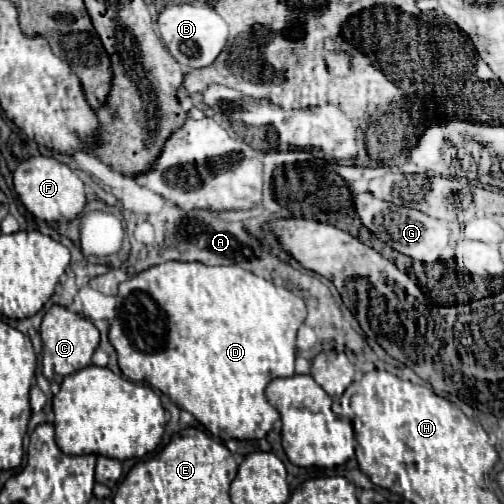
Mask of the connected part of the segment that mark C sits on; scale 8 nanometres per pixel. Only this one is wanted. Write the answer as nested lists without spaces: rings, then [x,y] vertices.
[[[54,304],[42,318],[40,336],[42,336],[42,346],[44,346],[44,360],[42,360],[44,376],[50,382],[58,382],[58,384],[62,382],[64,376],[90,366],[90,358],[100,342],[98,328],[90,320],[86,320],[84,316],[78,316],[76,312],[70,312],[68,308],[58,306],[58,304]]]

